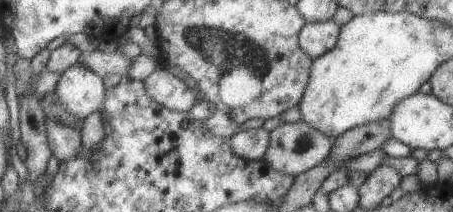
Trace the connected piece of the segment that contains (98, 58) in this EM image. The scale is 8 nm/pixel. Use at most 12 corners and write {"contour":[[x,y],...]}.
{"contour":[[118,51],[82,52],[79,62],[102,77],[124,77],[132,60]]}

